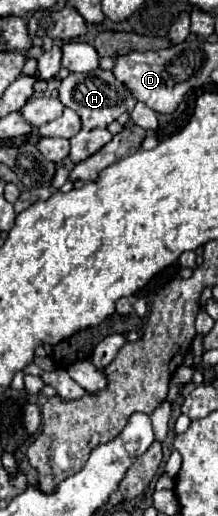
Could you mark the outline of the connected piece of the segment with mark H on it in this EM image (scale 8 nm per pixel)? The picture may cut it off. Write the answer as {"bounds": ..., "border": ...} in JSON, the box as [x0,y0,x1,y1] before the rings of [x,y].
{"bounds":[60,70,136,130],"border":[[[92,70],[84,74],[72,72],[68,78],[62,80],[60,88],[60,100],[64,106],[72,108],[80,118],[82,118],[82,128],[92,130],[92,128],[106,128],[110,122],[114,122],[122,112],[130,112],[136,104],[136,98],[114,78],[110,70]]]}

